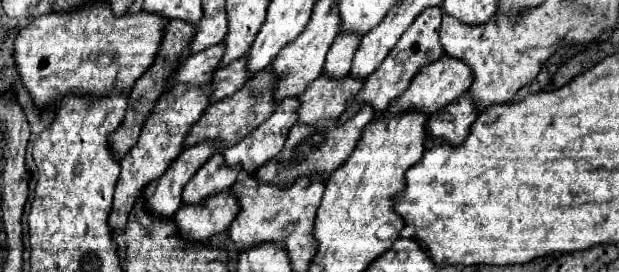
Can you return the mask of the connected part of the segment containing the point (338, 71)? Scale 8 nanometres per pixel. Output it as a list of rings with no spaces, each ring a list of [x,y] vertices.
[[[352,33],[336,35],[336,39],[326,55],[324,75],[334,77],[334,79],[348,75],[358,45],[360,45],[360,35],[352,35]]]

